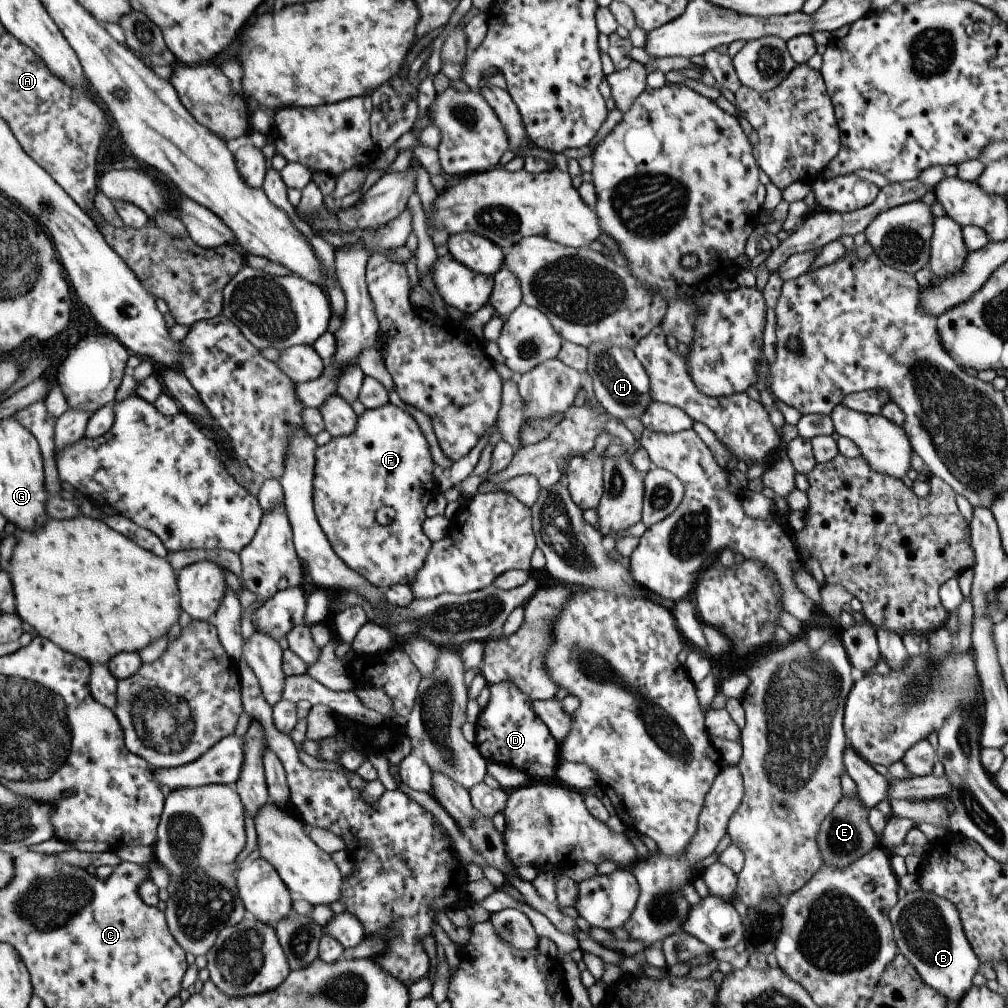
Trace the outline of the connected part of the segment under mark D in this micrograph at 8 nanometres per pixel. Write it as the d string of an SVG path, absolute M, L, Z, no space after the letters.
M511 682L489 685L489 698L474 723L477 751L487 762L505 764L521 769L529 781L553 781L555 768L560 762L558 742L549 734L547 726L531 710L531 700L521 694Z

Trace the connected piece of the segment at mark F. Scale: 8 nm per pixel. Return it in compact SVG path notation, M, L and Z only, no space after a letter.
M390 403L366 409L357 416L351 434L332 437L314 452L312 506L320 530L331 550L349 570L383 592L392 585L411 584L431 548L422 524L427 504L441 493L433 477L435 459L417 422Z

